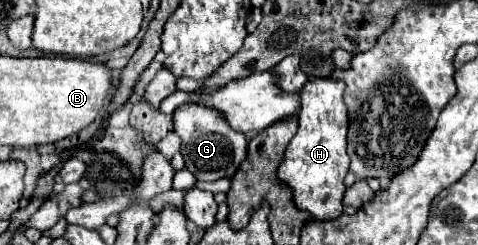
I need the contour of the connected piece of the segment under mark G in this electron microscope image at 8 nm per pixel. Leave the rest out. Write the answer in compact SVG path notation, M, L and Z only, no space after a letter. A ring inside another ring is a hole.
M184 103L174 111L174 131L182 141L182 157L186 169L194 173L198 181L216 181L226 175L234 175L238 165L246 159L248 141L242 131L236 131L228 125L222 115L212 107L198 107L196 103ZM192 115L196 115L192 119Z

